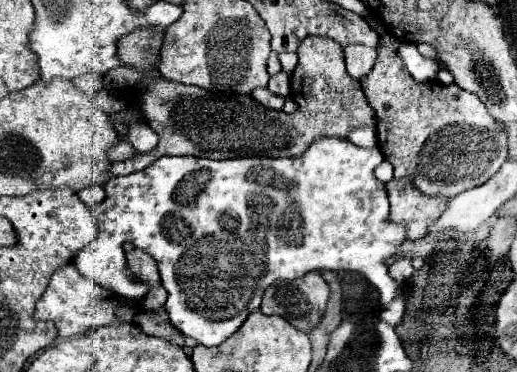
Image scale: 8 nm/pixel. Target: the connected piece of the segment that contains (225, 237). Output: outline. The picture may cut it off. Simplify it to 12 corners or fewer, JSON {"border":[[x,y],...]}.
{"border":[[378,146],[158,158],[104,184],[76,270],[218,346],[264,288],[392,280]]}

